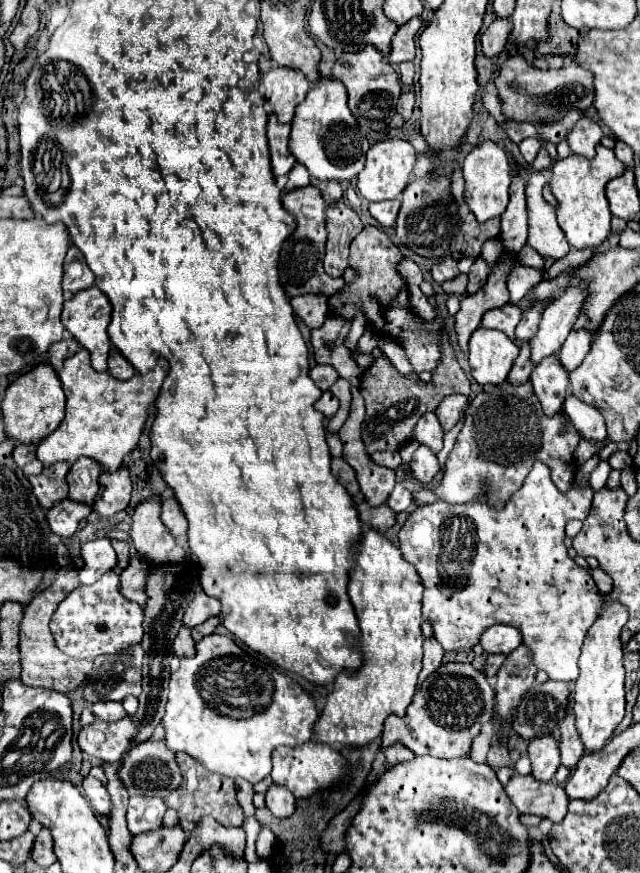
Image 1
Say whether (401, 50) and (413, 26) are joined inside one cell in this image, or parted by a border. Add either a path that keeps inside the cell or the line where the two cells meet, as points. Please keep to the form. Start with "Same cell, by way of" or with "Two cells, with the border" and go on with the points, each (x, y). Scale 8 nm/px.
Same cell, by way of (400, 37)

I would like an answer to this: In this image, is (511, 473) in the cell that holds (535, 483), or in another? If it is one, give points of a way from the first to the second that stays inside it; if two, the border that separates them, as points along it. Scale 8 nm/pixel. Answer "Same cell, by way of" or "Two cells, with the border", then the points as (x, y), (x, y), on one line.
Two cells, with the border (508, 502), (523, 486), (529, 471), (532, 471), (533, 465), (537, 461), (543, 462), (549, 468), (552, 482), (554, 482), (558, 490), (562, 491)

